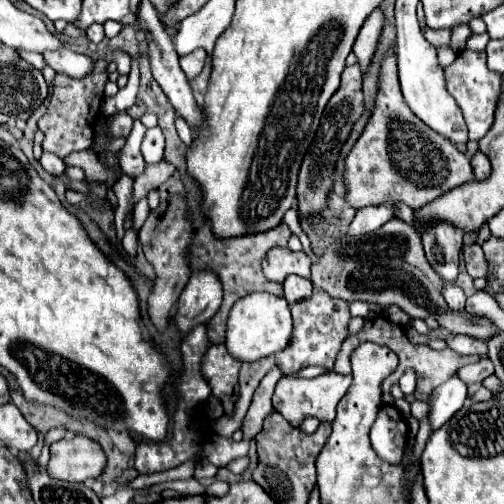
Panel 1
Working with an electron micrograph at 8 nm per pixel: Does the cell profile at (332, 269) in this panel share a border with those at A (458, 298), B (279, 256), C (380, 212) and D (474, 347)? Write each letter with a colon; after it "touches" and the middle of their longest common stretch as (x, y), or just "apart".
A: touches (449, 306)
B: touches (310, 269)
C: touches (371, 231)
D: touches (470, 336)

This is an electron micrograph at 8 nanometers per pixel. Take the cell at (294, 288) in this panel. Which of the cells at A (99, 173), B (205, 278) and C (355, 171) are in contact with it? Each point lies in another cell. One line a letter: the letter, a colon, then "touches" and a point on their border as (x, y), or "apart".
A: apart
B: apart
C: apart

